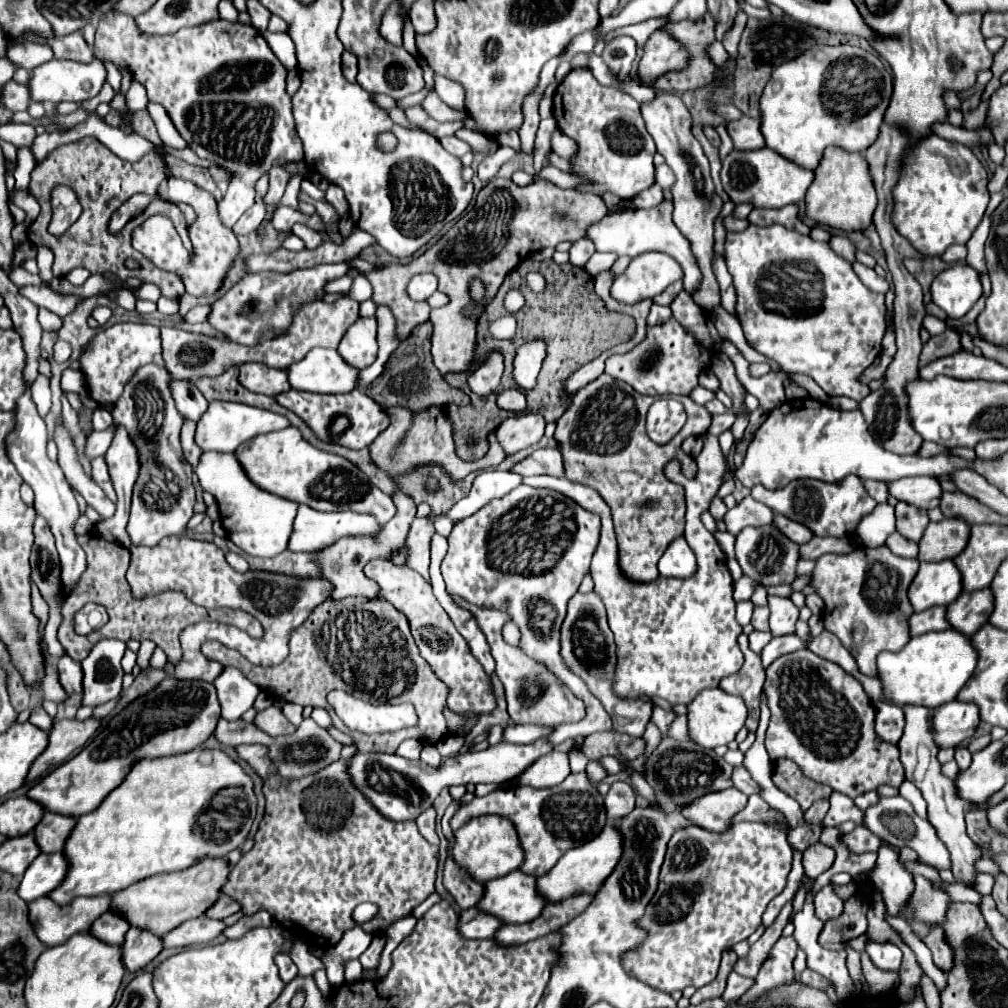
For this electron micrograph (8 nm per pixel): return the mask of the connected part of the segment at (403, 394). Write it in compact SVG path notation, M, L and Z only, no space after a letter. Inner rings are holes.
M426 321L422 325L416 327L414 331L414 351L412 351L412 339L410 343L404 345L390 357L390 361L386 363L384 373L372 381L372 385L366 389L366 393L378 401L380 405L404 405L410 407L414 411L420 411L424 407L430 407L432 403L438 403L438 369L432 363L432 355L430 355L430 337L432 337L432 323ZM414 355L418 357L418 363L414 363Z

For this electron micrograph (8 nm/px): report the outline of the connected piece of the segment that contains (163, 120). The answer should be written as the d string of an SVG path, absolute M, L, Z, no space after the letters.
M148 103L148 113L150 113L150 117L152 117L154 123L156 123L156 129L158 129L160 139L162 139L168 147L174 147L174 149L184 149L184 147L186 147L186 141L178 135L176 127L172 125L170 117L164 113L162 105Z

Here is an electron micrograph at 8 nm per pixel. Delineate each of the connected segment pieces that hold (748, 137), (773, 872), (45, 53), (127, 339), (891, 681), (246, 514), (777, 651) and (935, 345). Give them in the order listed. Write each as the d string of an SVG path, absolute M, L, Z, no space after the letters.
M742 117L738 121L728 123L728 133L734 141L736 149L760 149L766 145L764 135L760 131L760 121L752 117Z
M736 823L724 833L724 837L726 841L712 841L712 831L688 827L676 831L668 843L658 891L642 917L642 927L648 931L648 939L636 953L624 955L626 971L650 987L672 993L676 989L682 991L688 985L708 985L718 973L722 951L748 939L760 927L768 903L780 895L788 883L792 851L784 831L764 823Z
M22 41L22 43L14 43L12 47L8 47L6 57L12 63L18 63L18 67L24 67L28 71L32 71L34 67L50 61L52 49L44 43L32 43L32 41Z
M116 323L100 333L96 333L80 355L82 373L86 375L86 385L90 397L100 405L116 403L118 395L122 395L124 385L134 375L134 371L146 363L164 365L160 355L160 329L156 325L144 323Z
M932 631L926 635L912 637L910 643L900 653L880 653L878 669L884 685L884 697L888 697L894 705L924 705L924 707L940 707L956 699L958 691L972 677L978 663L978 651L974 649L970 637L960 631Z
M208 451L200 455L200 463L196 465L196 475L204 491L212 493L218 503L220 521L226 529L226 535L232 543L236 543L242 551L256 557L274 557L288 547L288 539L292 535L292 523L298 513L298 503L268 493L254 485L244 473L238 457L234 453L218 453Z
M798 635L776 637L776 639L772 639L772 641L764 647L764 651L762 651L762 655L760 655L762 665L768 667L770 663L774 663L774 659L778 659L778 657L782 657L782 655L786 655L786 653L792 653L792 651L796 651L796 649L800 649L800 647L802 647L802 641L798 639Z
M946 329L942 335L930 337L928 343L924 343L922 347L922 355L920 355L920 365L926 365L930 361L936 361L940 357L948 357L958 353L960 347L960 333L954 329Z

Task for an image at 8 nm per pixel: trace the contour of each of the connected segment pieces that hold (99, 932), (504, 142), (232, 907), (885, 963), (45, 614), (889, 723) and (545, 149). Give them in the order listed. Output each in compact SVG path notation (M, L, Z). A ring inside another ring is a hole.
M106 911L102 913L94 923L92 923L92 933L106 941L106 943L114 943L114 945L122 945L122 939L126 935L126 931L130 929L130 923L126 923L126 917L118 915L118 911Z
M516 130L507 133L501 133L498 137L501 146L512 147L517 153L521 153L520 138Z
M222 895L222 899L218 899L208 911L206 915L212 917L212 919L226 919L234 913L238 913L242 909L242 905L236 901L236 899L230 899L228 895Z
M868 941L866 953L868 953L870 961L878 969L882 969L882 971L898 971L900 969L902 951L896 945L892 945L892 943L874 943L874 941Z
M31 583L31 599L32 599L32 611L34 615L40 620L39 631L43 635L45 625L49 617L49 606L45 599L42 597L37 585Z
M884 701L876 703L874 707L876 707L876 733L888 743L898 743L904 731L902 709Z
M554 117L542 119L540 121L533 155L534 169L536 173L538 173L546 163L546 154L551 150L551 137L557 128L558 125Z

